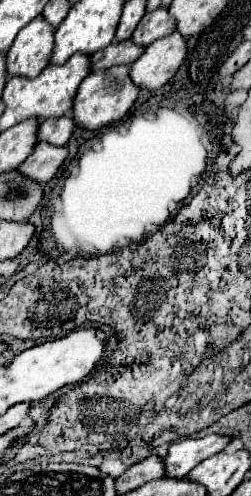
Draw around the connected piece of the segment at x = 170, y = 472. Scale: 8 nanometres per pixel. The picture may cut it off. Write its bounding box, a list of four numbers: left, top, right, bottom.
[165,435,233,477]

